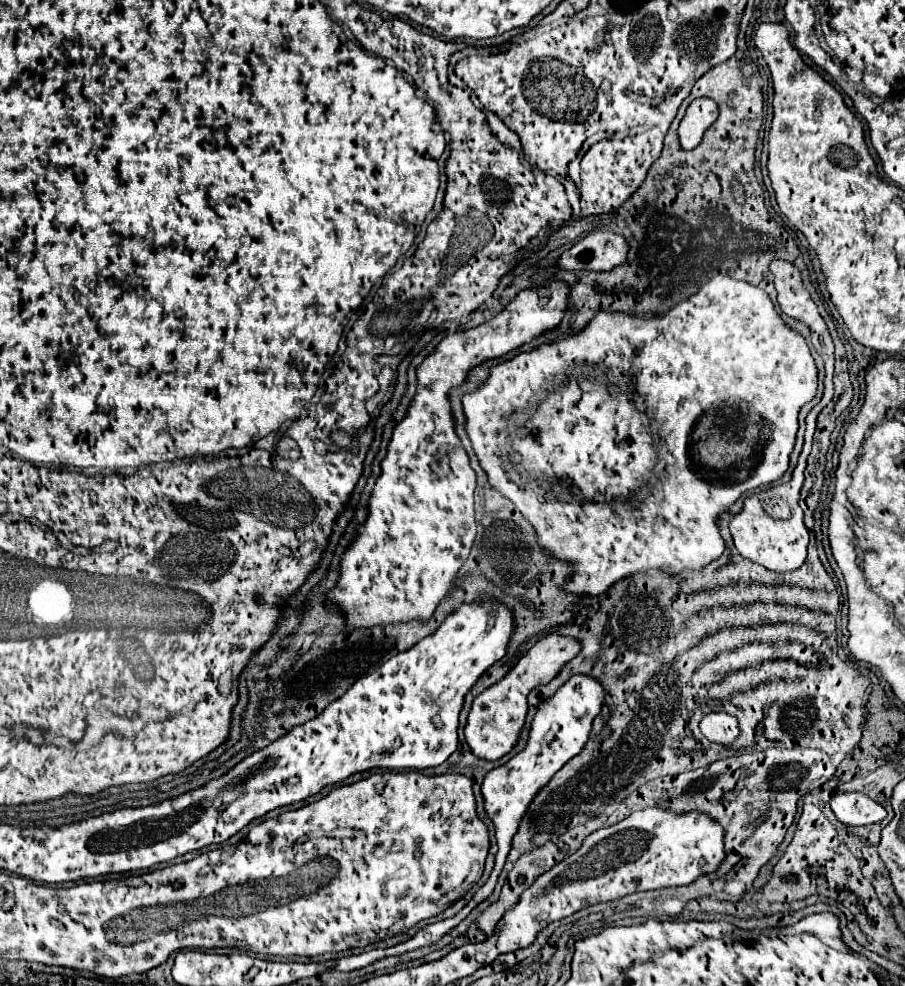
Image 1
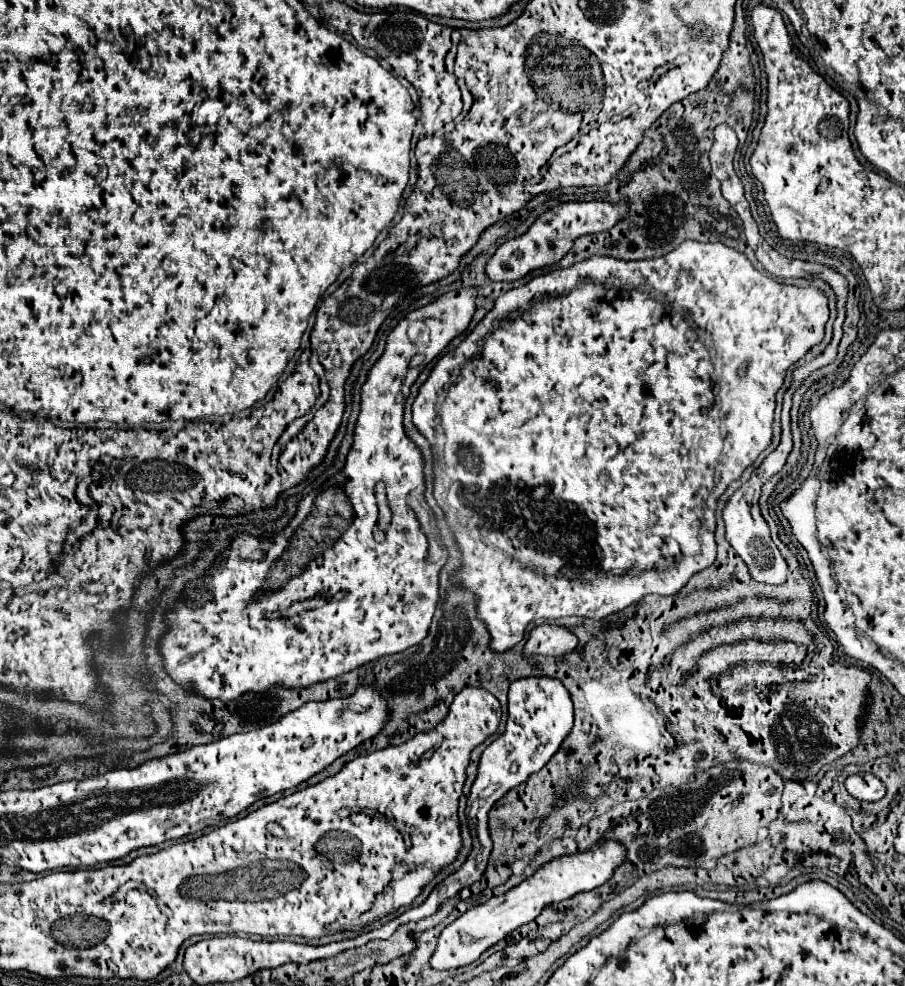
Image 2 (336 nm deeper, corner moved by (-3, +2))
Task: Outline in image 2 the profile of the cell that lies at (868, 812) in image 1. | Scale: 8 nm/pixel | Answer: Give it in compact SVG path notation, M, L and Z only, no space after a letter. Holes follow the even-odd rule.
M859 772L859 774L847 776L845 788L851 796L867 802L881 800L881 796L885 796L885 784L881 782L881 778L877 778L871 772Z

